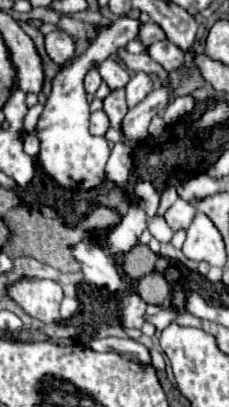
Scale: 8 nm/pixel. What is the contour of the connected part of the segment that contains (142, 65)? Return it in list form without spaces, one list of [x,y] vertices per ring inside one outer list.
[[[119,49],[119,57],[127,65],[127,69],[131,69],[131,71],[143,71],[147,75],[157,75],[161,81],[169,79],[169,73],[147,53],[145,55],[131,55],[125,49]]]

